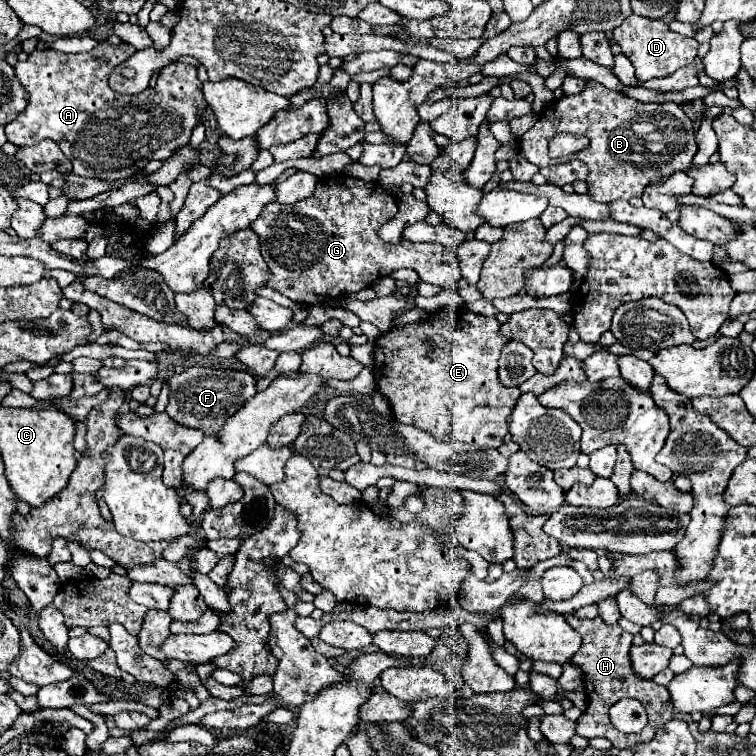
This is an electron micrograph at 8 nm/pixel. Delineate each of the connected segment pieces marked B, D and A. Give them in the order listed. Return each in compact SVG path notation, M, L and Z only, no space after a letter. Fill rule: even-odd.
M590 80L584 92L576 96L562 96L546 114L540 116L532 130L520 138L520 154L536 166L550 166L556 164L556 160L548 156L548 142L558 130L576 136L590 136L592 132L592 142L588 148L584 148L582 156L590 170L588 184L592 180L592 190L588 190L588 196L596 202L614 202L618 198L630 200L634 196L642 196L648 184L656 184L678 170L690 168L698 148L692 120L686 118L688 116L678 104L644 104ZM670 118L678 118L674 122L674 130L678 128L682 134L680 140L672 138L670 134L666 136L666 130L672 126Z
M632 14L612 32L614 32L614 40L622 48L622 54L634 64L636 78L640 82L646 82L650 78L664 78L676 72L678 68L692 64L696 58L696 48L698 48L696 38L686 38L672 32L668 22L664 20L648 20Z
M98 42L98 46L90 52L82 54L64 54L58 50L40 50L30 52L28 60L18 62L14 66L20 84L28 90L30 102L28 108L10 124L6 124L8 142L16 146L34 146L46 138L54 140L60 150L70 158L74 166L74 174L84 178L98 178L106 182L114 182L120 178L130 178L144 170L150 160L168 160L178 148L186 146L194 126L200 124L200 118L206 110L206 102L202 98L202 82L198 79L197 68L190 64L174 62L162 68L158 74L156 86L146 88L136 96L118 94L108 86L110 72L130 58L137 50L130 44L110 44Z

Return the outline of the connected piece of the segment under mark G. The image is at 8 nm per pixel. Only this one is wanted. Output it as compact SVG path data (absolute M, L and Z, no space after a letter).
M348 174L322 178L310 198L304 198L294 204L280 204L272 202L266 204L256 222L252 222L252 230L260 238L262 256L272 272L272 278L268 280L268 286L290 298L292 302L314 306L324 300L336 300L340 296L356 294L368 286L372 286L378 278L392 274L400 268L412 268L418 272L422 282L440 286L444 290L456 290L456 284L460 280L460 262L458 254L450 246L442 244L416 244L408 242L408 250L404 242L388 244L378 236L378 230L382 224L392 220L398 212L396 198L382 190L376 182L362 182L358 178L352 178Z

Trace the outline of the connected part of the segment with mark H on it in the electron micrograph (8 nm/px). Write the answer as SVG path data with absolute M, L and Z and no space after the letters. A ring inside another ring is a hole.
M566 616L566 622L582 636L582 648L578 650L576 658L572 658L574 664L582 666L584 670L584 692L588 696L588 708L586 712L580 716L578 726L576 726L576 734L584 736L584 738L606 738L612 742L612 746L616 748L632 748L640 742L648 742L648 738L652 738L652 734L656 732L656 726L664 724L664 714L670 716L678 716L678 712L674 712L674 706L670 702L668 690L664 686L658 686L652 680L644 680L640 678L634 670L632 670L632 662L630 662L630 646L632 646L632 634L624 632L618 624L606 624L600 618L594 620L580 620L576 616ZM620 698L636 698L644 704L644 708L648 710L648 724L644 726L642 732L637 734L624 734L620 730L616 730L610 722L608 710L612 704L616 704Z

